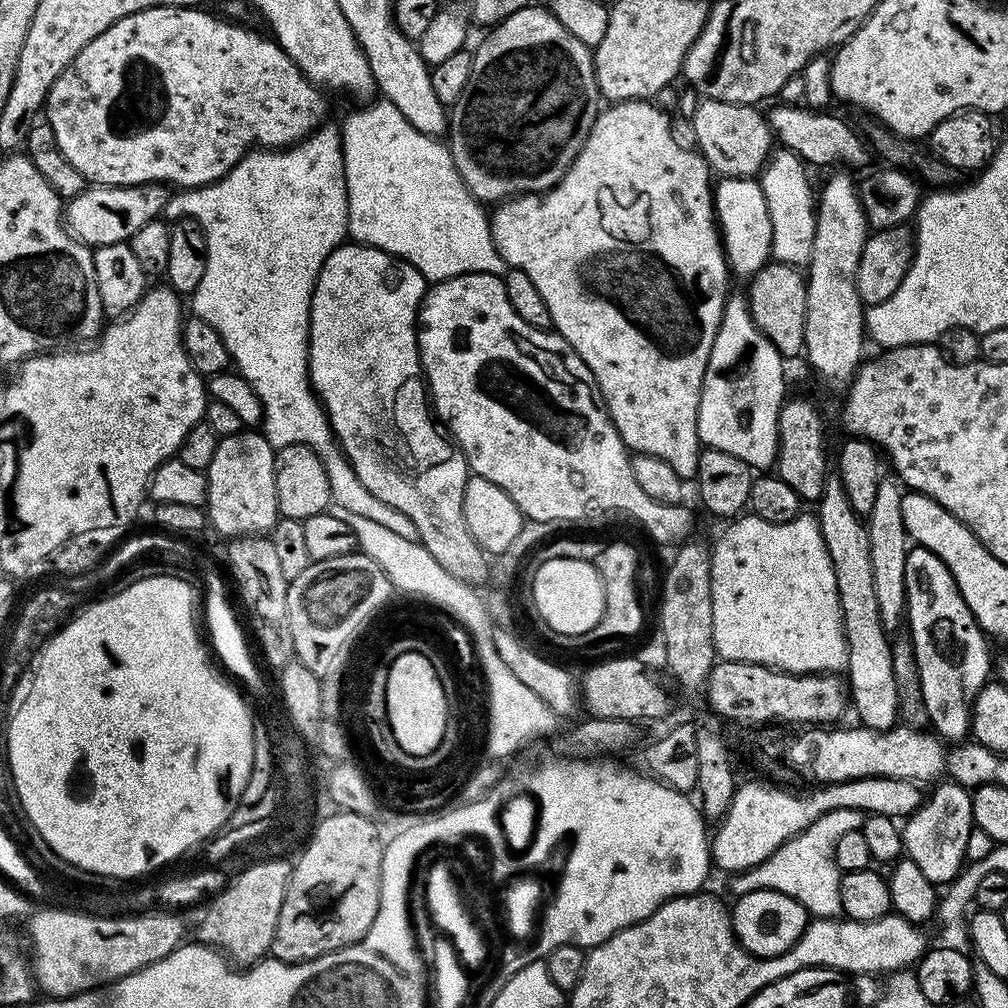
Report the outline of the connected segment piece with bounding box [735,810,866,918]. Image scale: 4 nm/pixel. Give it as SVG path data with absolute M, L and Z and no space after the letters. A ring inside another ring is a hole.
M830 810L806 830L802 830L755 868L735 877L736 892L743 894L759 888L778 890L797 900L816 918L836 918L841 915L838 886L842 875L836 866L836 846L848 832L863 829L866 816L858 810Z

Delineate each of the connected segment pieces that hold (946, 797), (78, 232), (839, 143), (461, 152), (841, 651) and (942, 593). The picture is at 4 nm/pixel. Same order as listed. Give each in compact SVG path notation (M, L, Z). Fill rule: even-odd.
M953 780L940 783L934 786L937 787L930 798L927 797L905 821L902 835L905 855L915 862L926 880L937 886L946 886L959 876L964 866L967 839L975 824L971 791Z
M163 183L132 184L128 188L114 188L111 186L88 186L82 194L78 194L66 204L66 227L81 244L99 246L102 244L122 244L138 234L141 226L146 222L157 219L163 213L170 192Z
M777 103L773 112L767 113L768 124L772 127L773 137L780 140L785 149L796 153L809 165L832 164L841 160L849 169L860 168L870 157L870 148L865 137L860 136L840 116L827 116L827 111L812 111L807 106L797 106L795 103Z
M546 6L519 8L514 14L501 20L489 32L492 33L472 52L470 82L466 82L466 90L462 90L458 102L451 105L446 147L452 153L454 166L462 178L462 182L470 190L472 197L485 205L496 206L509 198L549 192L572 169L572 164L575 162L577 154L582 150L598 115L598 107L596 108L598 89L596 87L596 62L593 49L578 42L578 38L574 38L574 34L570 34L570 30L566 30L566 26L562 26L562 22L558 22L558 18L554 18L554 14Z
M744 514L733 519L729 524L732 525L721 534L716 548L714 544L710 552L712 557L712 637L716 643L717 657L725 660L745 660L748 664L765 664L768 668L797 674L836 674L847 669L848 643L844 637L844 619L840 616L840 599L836 589L834 566L830 562L826 542L820 533L819 519L815 515L801 514L779 524L766 522L751 514Z
M909 547L904 577L906 632L913 642L928 724L943 741L961 741L969 735L972 727L972 703L990 680L989 637L974 618L970 606L966 606L950 570L946 570L944 563L930 550Z

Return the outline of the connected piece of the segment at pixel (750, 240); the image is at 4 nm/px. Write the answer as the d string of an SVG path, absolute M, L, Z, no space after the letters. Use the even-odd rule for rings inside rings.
M752 178L721 179L714 188L714 203L731 275L744 276L743 278L755 276L759 268L769 263L771 256L768 255L774 251L770 214L766 210L766 198L759 183Z

